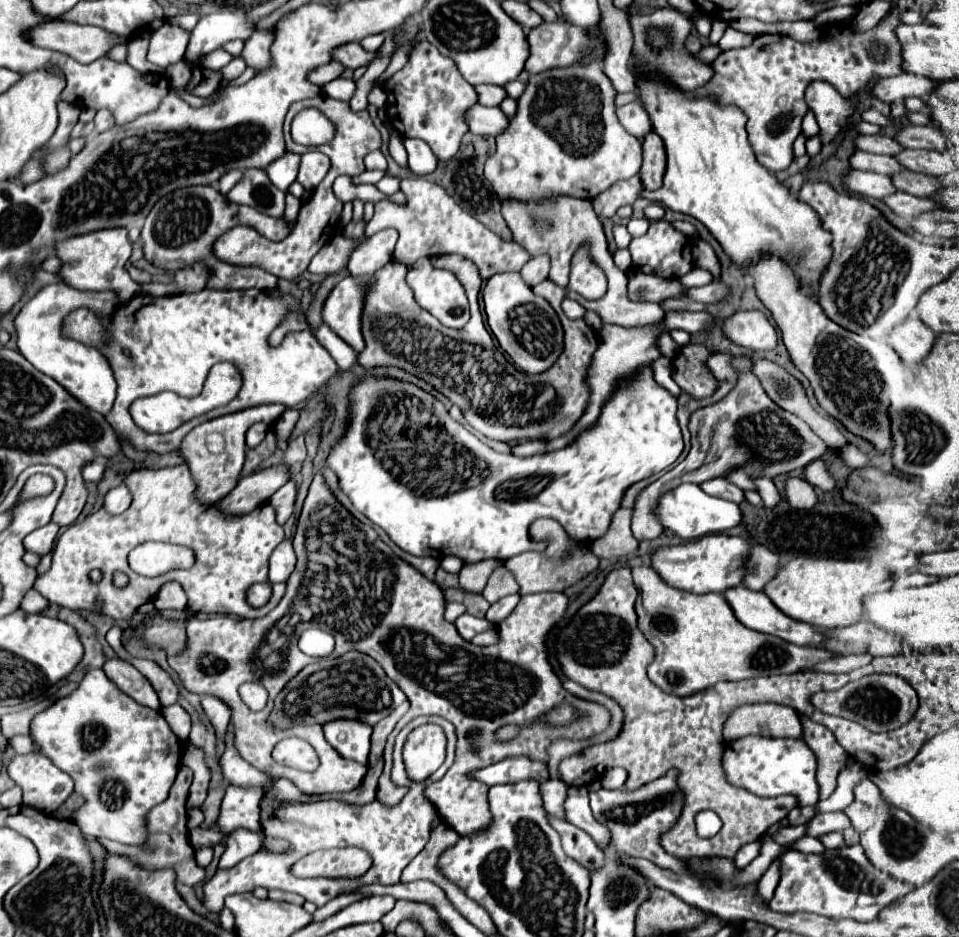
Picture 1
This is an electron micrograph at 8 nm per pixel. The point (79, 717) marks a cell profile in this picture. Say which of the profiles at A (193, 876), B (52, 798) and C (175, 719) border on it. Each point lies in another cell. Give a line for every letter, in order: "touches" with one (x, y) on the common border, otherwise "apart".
A: touches (145, 818)
B: touches (59, 768)
C: touches (170, 727)

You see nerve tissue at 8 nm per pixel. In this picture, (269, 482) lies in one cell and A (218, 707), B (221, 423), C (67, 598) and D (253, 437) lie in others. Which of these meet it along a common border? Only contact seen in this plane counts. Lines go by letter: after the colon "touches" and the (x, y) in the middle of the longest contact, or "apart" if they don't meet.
A: apart
B: touches (229, 492)
C: touches (239, 515)
D: apart

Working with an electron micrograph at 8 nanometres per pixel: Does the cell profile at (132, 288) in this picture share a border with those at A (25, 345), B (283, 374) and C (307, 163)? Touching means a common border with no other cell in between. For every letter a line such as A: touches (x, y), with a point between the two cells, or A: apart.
A: touches (94, 290)
B: touches (132, 298)
C: apart

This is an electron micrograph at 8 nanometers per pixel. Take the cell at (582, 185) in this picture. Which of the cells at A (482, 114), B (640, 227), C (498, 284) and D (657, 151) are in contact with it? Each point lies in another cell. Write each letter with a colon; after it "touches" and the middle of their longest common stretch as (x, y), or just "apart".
A: touches (504, 129)
B: apart
C: apart
D: touches (641, 158)

